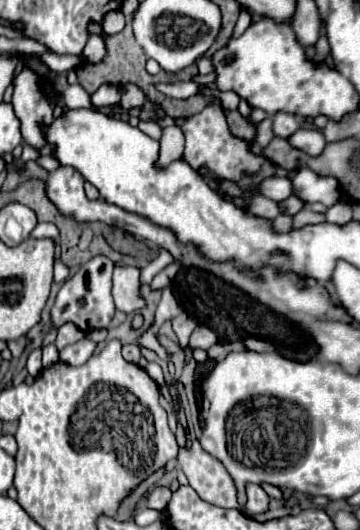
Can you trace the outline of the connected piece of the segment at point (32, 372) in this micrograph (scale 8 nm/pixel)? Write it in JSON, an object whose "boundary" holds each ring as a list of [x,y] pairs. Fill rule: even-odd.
{"boundary":[[[42,349],[31,351],[26,361],[26,369],[30,376],[36,377],[43,370]]]}

